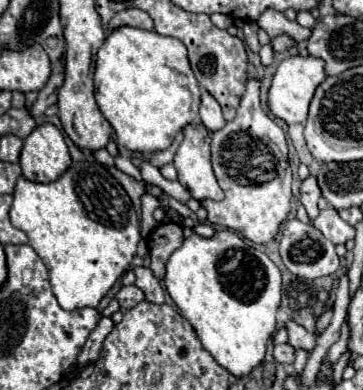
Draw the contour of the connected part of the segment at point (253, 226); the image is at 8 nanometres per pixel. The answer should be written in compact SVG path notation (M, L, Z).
M249 81L247 91L241 97L241 105L233 121L229 121L223 129L213 133L211 139L211 159L215 177L225 193L223 201L201 201L201 205L209 211L209 221L213 225L221 225L241 233L253 243L269 243L279 233L281 223L287 219L291 209L291 167L287 163L287 141L283 131L265 115L259 103L259 81Z

